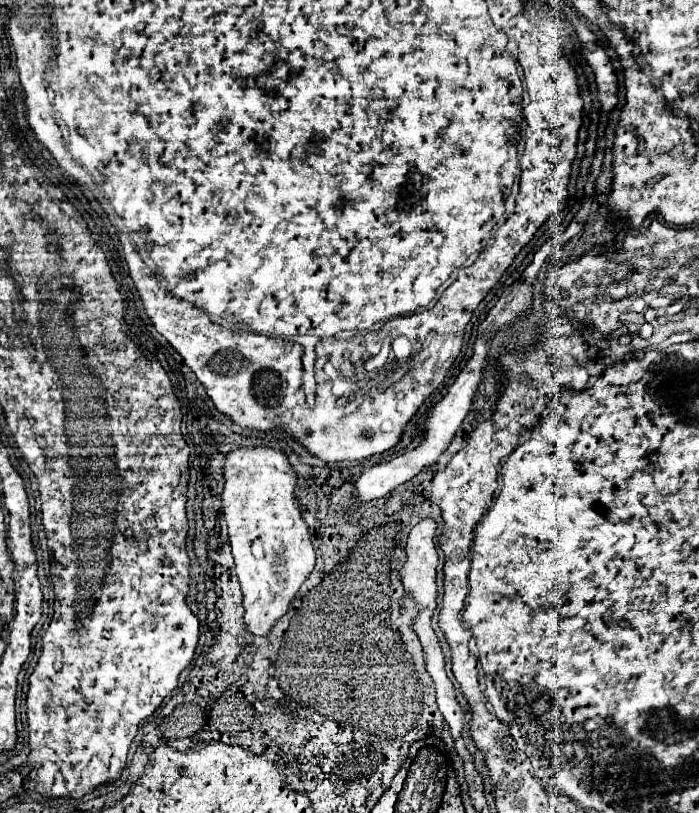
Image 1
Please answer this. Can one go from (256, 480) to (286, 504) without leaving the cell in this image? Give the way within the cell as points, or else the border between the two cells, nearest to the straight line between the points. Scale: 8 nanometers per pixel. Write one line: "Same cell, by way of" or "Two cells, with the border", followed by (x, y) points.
Same cell, by way of (278, 486)

